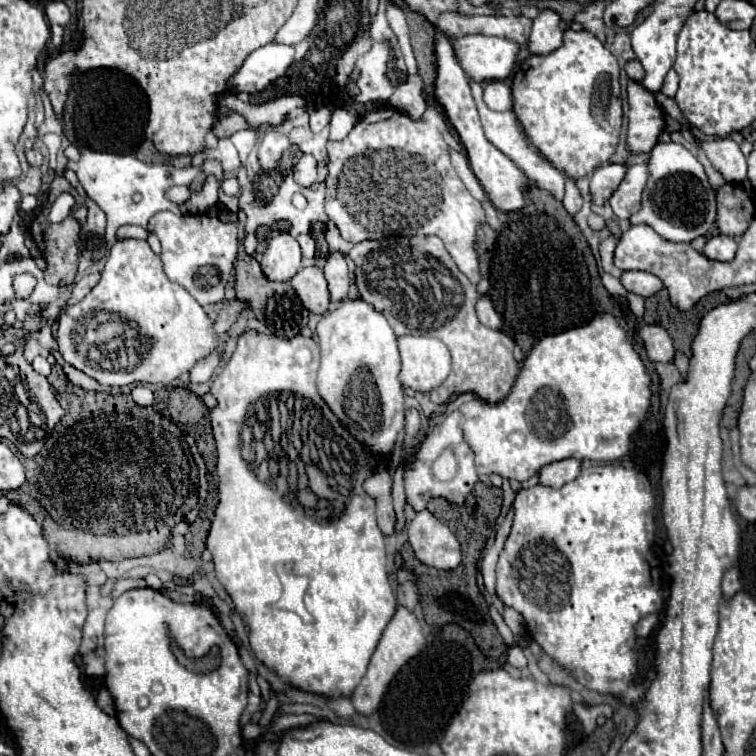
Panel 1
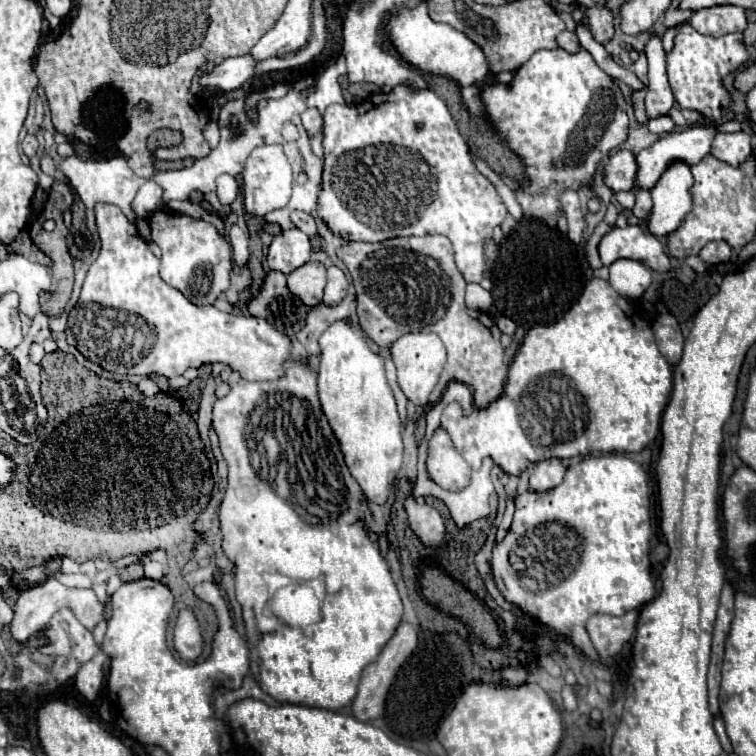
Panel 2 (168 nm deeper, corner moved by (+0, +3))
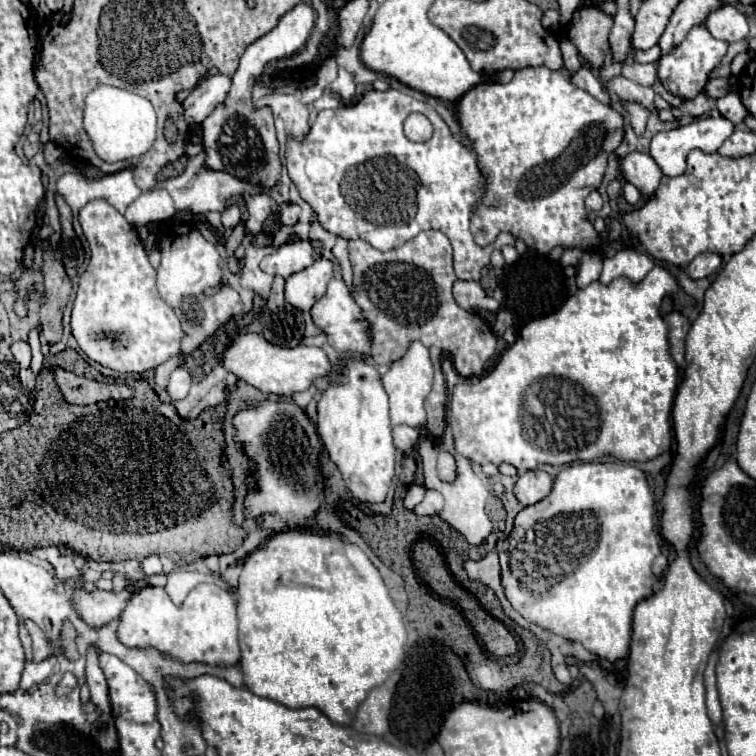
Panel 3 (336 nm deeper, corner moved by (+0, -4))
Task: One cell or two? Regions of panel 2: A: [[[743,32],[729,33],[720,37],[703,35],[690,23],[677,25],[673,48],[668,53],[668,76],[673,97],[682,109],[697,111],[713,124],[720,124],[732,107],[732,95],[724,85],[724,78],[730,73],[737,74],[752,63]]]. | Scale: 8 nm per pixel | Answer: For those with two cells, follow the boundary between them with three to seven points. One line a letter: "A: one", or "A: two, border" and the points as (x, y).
A: one

